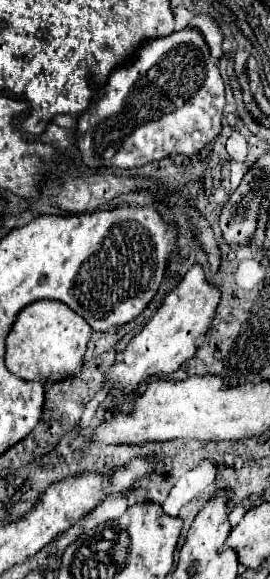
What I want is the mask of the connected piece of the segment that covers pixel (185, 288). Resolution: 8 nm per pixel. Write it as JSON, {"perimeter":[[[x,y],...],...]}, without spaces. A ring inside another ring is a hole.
{"perimeter":[[[194,265],[182,277],[174,293],[164,299],[164,305],[154,313],[146,327],[128,343],[124,351],[116,355],[114,365],[106,373],[106,383],[112,383],[126,391],[134,391],[140,381],[146,381],[148,375],[174,373],[184,361],[196,355],[198,339],[210,331],[220,297],[222,297],[220,285],[208,281],[202,265]]]}

